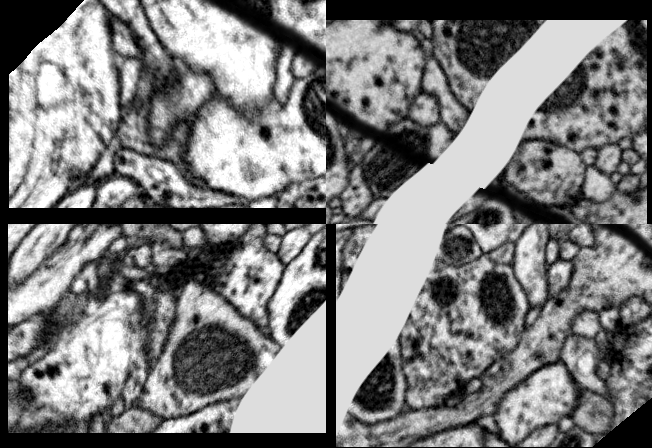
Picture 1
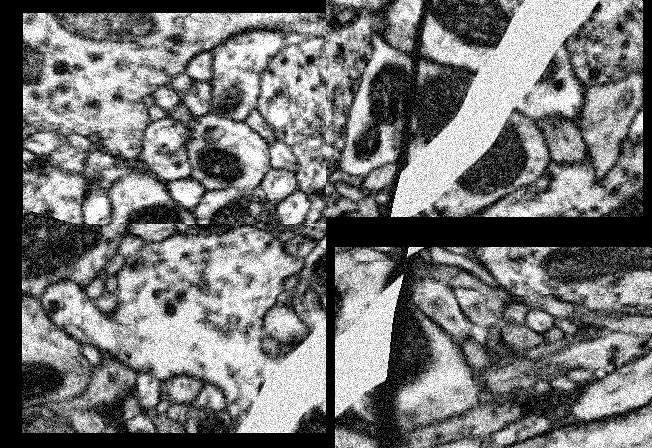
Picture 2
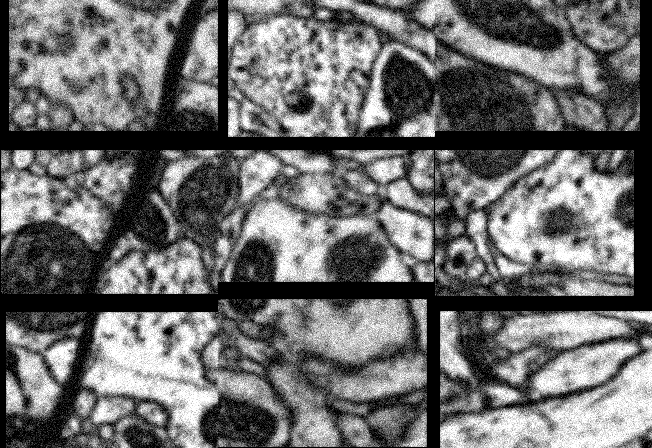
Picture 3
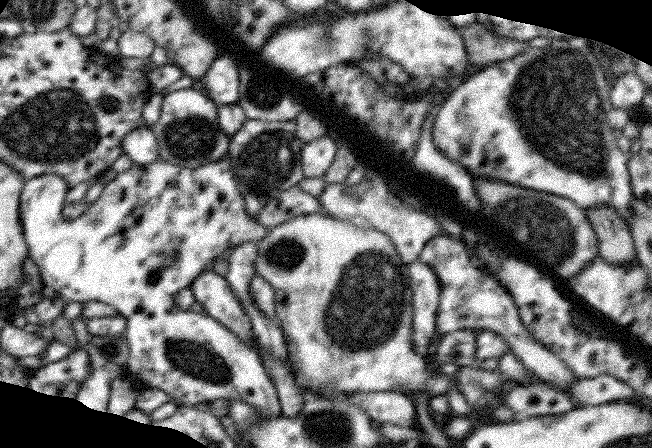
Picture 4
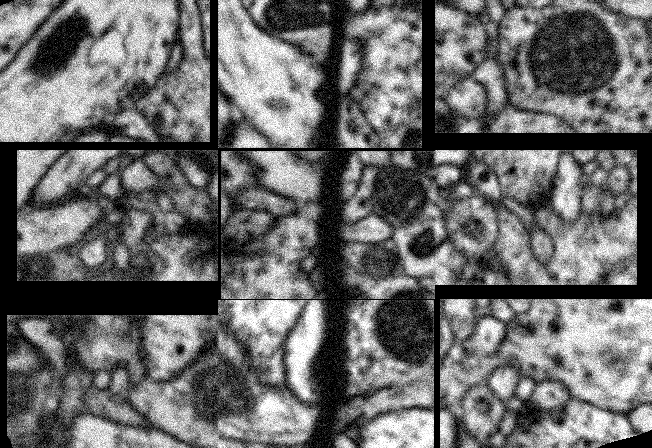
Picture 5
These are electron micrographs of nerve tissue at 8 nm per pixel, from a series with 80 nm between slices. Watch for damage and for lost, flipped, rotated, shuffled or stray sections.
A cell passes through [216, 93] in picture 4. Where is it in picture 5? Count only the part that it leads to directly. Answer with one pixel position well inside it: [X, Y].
[472, 224]

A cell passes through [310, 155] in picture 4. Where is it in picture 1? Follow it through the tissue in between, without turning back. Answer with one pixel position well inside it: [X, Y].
[357, 196]

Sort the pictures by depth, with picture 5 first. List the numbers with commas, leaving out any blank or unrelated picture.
5, 1, 3, 2, 4

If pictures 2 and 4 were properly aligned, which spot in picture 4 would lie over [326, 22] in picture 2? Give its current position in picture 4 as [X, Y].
[388, 84]

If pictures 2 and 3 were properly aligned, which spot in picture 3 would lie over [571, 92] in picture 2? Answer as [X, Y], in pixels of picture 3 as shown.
[573, 56]

